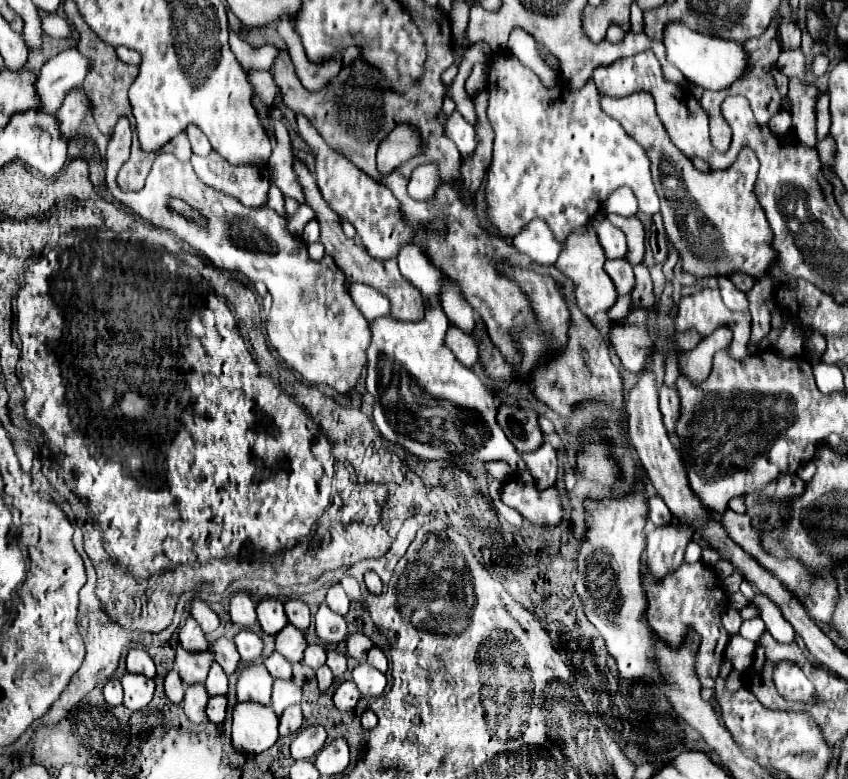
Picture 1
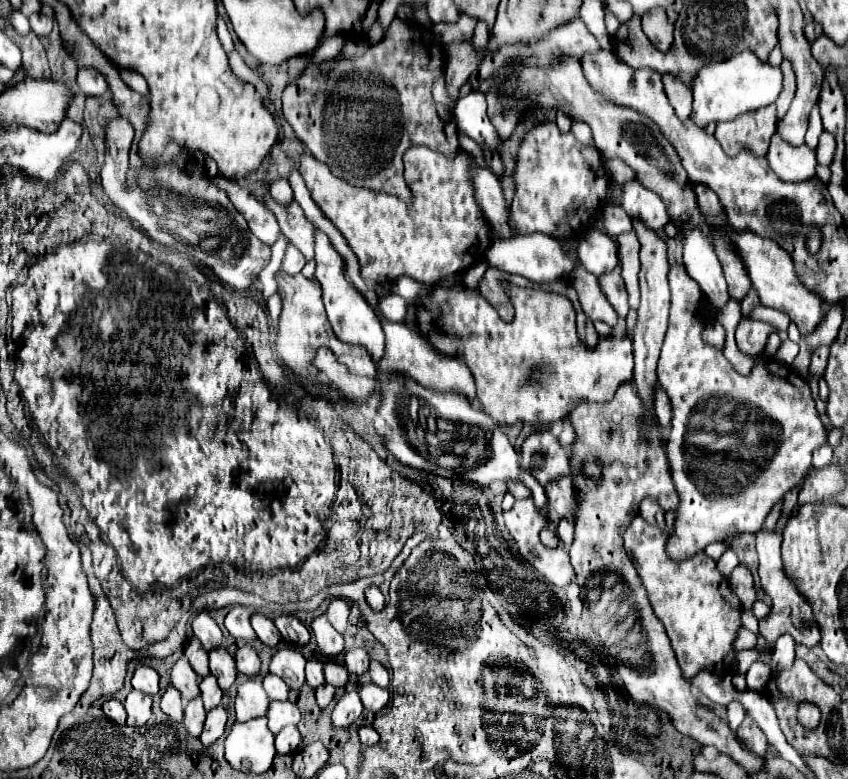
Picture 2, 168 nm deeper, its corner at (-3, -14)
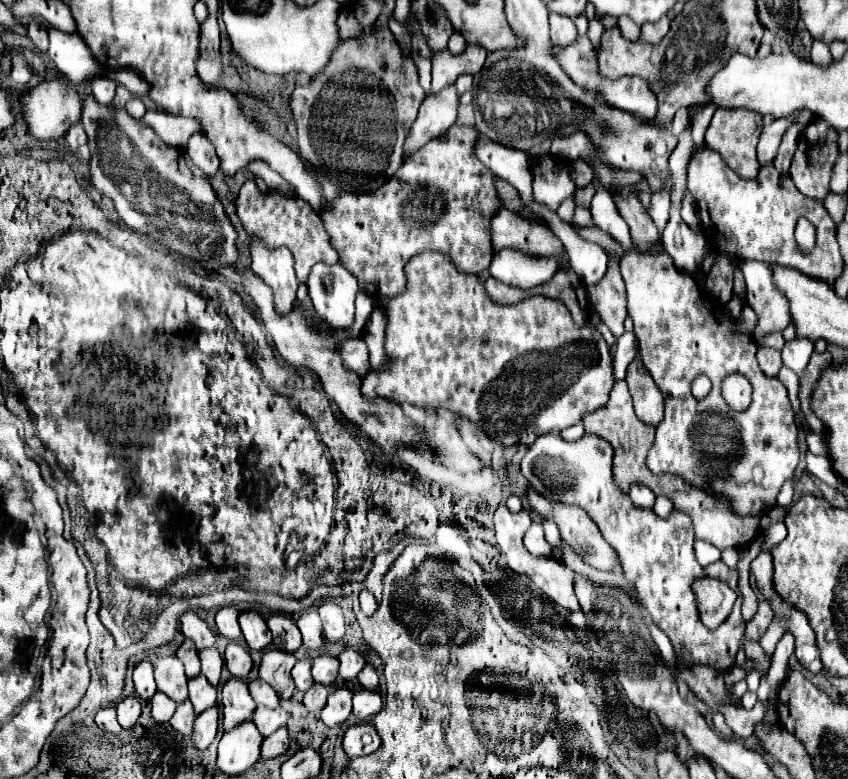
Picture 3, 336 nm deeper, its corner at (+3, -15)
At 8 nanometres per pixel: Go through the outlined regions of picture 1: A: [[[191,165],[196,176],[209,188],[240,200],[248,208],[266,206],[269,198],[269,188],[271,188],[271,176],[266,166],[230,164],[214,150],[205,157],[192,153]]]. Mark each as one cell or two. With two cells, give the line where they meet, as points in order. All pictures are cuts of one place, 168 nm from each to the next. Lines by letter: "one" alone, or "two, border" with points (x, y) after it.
A: one

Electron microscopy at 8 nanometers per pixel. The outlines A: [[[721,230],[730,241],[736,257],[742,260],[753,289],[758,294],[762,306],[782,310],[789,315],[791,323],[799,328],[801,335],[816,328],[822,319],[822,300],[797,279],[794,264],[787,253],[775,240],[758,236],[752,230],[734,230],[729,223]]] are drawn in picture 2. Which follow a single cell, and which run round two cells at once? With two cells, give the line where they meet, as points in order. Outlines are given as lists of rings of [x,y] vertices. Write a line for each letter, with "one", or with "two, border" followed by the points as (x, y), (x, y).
A: one

